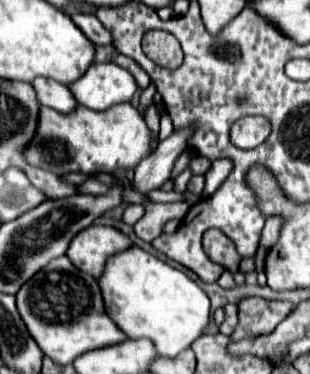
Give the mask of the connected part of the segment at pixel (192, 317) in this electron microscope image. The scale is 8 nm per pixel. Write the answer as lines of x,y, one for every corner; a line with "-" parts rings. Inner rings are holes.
130,246
126,252
114,256
114,260
106,264
106,272
102,272
98,284
102,284
106,314
114,318
114,324
118,324
118,328
122,328
128,338
150,338
160,356
172,358
184,348
190,348
190,344
204,332
206,324
210,322
210,300
204,290
196,282
192,282
184,272
168,266
166,262
158,260
156,256
144,252
138,246

